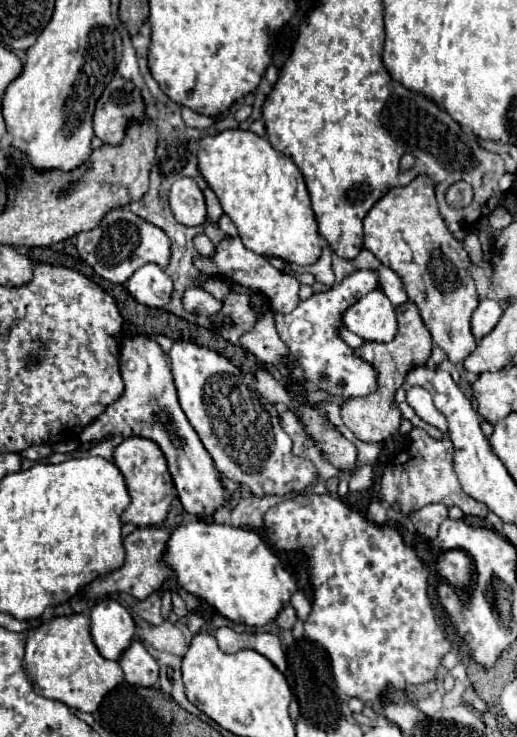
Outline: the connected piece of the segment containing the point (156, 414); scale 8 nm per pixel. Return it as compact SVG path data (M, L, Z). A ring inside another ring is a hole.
M149 337L125 339L121 347L121 377L125 383L123 397L109 405L107 411L81 433L81 443L103 441L113 435L145 437L155 441L167 459L169 473L179 491L183 509L189 515L211 517L219 507L225 505L227 495L219 481L219 473L213 467L211 455L205 451L199 435L179 407L169 361L161 347Z

